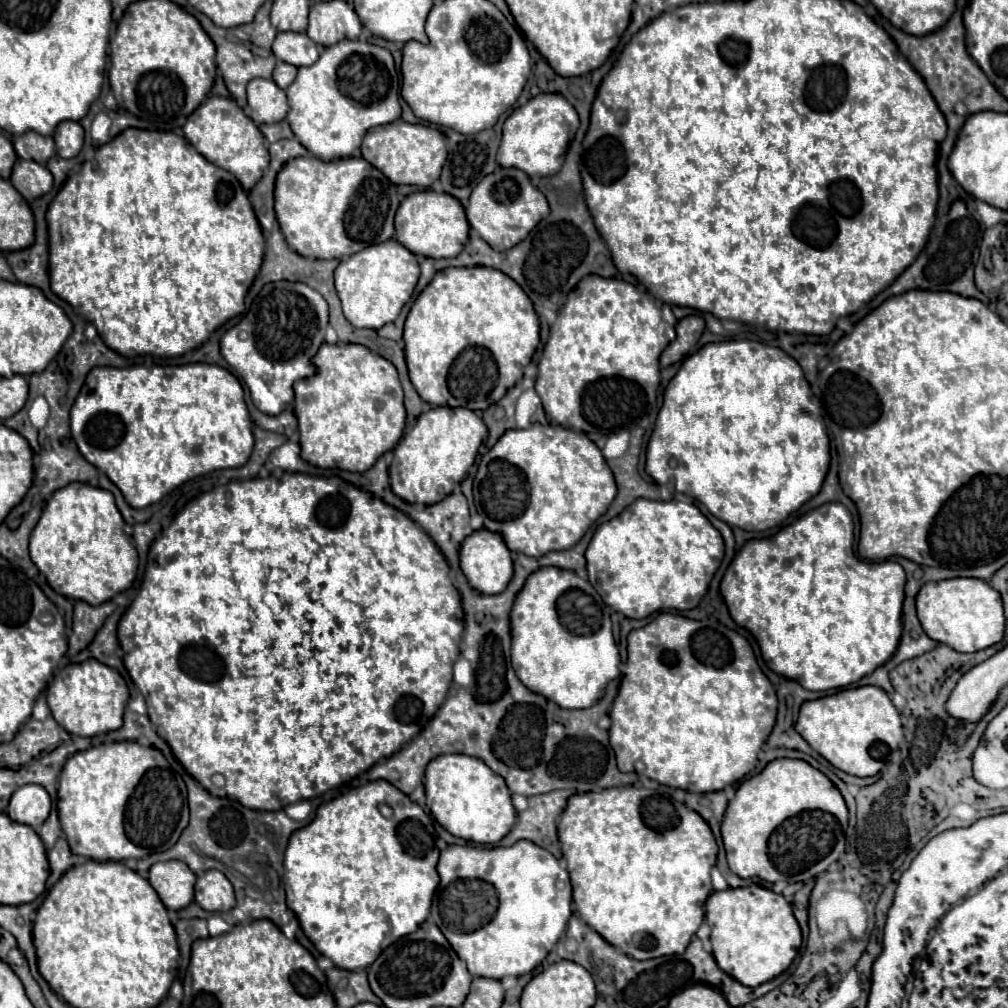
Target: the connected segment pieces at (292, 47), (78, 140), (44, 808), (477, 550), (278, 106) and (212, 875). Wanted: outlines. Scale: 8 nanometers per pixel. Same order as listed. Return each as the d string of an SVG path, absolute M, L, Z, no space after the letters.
M279 31L273 41L273 53L279 61L295 67L305 67L319 59L317 45L305 33L295 31Z
M63 121L57 125L53 139L57 145L57 155L63 159L71 159L81 151L83 127L75 121Z
M23 785L13 793L5 811L17 823L39 827L51 811L51 799L41 785Z
M487 529L473 531L463 541L463 547L461 547L461 571L467 577L469 585L473 589L477 589L479 593L485 593L485 595L501 593L507 587L507 583L511 581L511 575L513 575L511 553L509 553L507 545L503 543L503 537L499 533L487 531Z
M253 79L247 85L247 101L251 107L251 119L261 123L277 123L285 119L289 105L285 91L277 87L273 79Z
M209 869L197 877L195 903L205 911L229 911L235 907L233 885L221 871Z

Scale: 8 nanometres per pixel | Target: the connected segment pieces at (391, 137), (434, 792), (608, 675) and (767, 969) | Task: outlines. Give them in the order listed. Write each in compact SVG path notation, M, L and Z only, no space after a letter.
M401 119L369 129L363 137L361 153L373 167L379 167L379 171L383 171L383 175L387 175L391 183L419 187L431 187L431 183L439 179L443 163L447 159L447 147L443 141L443 133L439 129L411 125Z
M439 755L429 761L424 775L424 788L427 807L431 809L437 823L441 823L451 835L463 837L481 845L495 845L501 841L515 823L515 807L511 805L511 793L505 785L505 779L491 771L481 759L471 755Z
M541 567L527 577L509 615L511 661L517 677L563 709L591 707L603 695L605 685L619 677L621 661L607 607L597 591L589 595L585 587L591 583L569 569Z
M755 883L749 887L737 887L737 889L729 887L725 891L713 891L705 901L705 921L711 927L711 945L717 965L727 975L731 975L733 979L737 979L747 987L757 987L783 973L791 965L801 947L801 929L797 919L793 917L791 905L785 901L783 895L777 895L771 889L765 889Z

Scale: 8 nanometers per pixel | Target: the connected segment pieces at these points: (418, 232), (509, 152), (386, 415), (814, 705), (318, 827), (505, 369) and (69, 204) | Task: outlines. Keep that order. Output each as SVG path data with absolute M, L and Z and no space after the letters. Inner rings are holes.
M431 189L415 191L403 199L395 215L395 229L395 239L409 251L433 259L459 255L469 237L469 221L465 217L463 205L453 195L437 193Z
M539 93L525 105L511 111L503 123L503 137L499 145L497 163L501 167L517 167L529 177L533 175L553 175L559 171L565 159L569 141L579 127L577 111L559 93Z
M323 343L311 363L315 365L315 375L303 377L293 385L303 459L317 467L367 471L387 449L393 449L395 443L399 443L405 429L403 389L399 385L397 369L391 361L359 343Z
M863 685L853 689L841 689L837 693L805 701L799 709L795 731L833 767L857 775L877 775L891 751L903 741L901 715L881 687Z
M379 779L379 781L371 781L371 783L352 787L347 790L347 793L342 793L338 797L330 800L329 803L322 803L321 807L317 809L317 813L315 813L315 819L309 825L297 829L291 835L289 845L287 845L284 853L282 881L285 887L285 893L287 893L287 905L297 915L297 919L301 923L301 929L305 931L305 935L309 937L309 941L315 945L315 949L319 953L323 953L325 957L329 957L337 967L353 971L353 969L363 969L363 967L371 965L385 947L389 947L395 939L401 939L403 935L415 931L419 927L419 923L423 923L427 919L429 909L431 909L431 901L433 901L435 887L439 885L439 875L437 875L437 869L435 869L437 863L439 863L439 849L435 845L435 829L433 829L431 817L427 821L425 811L417 803L413 803L405 793L401 793L389 781ZM383 803L387 803L387 805L393 807L393 817L391 819L385 819L381 815L379 805L383 805Z
M447 267L447 269L439 271L433 277L433 281L415 299L415 303L407 315L407 321L405 321L403 341L405 341L405 361L407 361L407 369L409 369L409 379L411 379L413 387L417 389L417 393L427 403L445 405L445 407L467 407L471 411L483 411L491 403L497 403L507 393L507 389L511 389L517 381L521 381L523 369L531 363L531 357L539 345L539 319L537 319L537 313L533 311L531 299L527 299L527 293L509 275L503 275L501 271L491 269L491 267Z
M129 127L121 131L115 139L101 145L95 151L91 161L81 165L81 171L71 175L69 181L61 187L47 209L47 227L49 227L49 275L51 275L51 291L65 299L77 315L95 325L97 333L105 341L107 347L117 351L123 357L135 355L159 355L159 357L177 357L195 347L199 347L219 325L227 319L239 315L245 309L245 295L249 285L253 283L261 261L265 239L261 235L261 225L253 213L253 207L247 199L245 189L229 171L207 161L185 137L179 137L169 131L149 131Z

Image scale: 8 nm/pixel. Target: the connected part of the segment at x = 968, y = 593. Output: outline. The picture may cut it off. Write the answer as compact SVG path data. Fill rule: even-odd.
M957 577L945 581L929 581L917 593L917 617L923 631L955 651L973 653L1001 641L1005 631L1001 595L983 579Z

